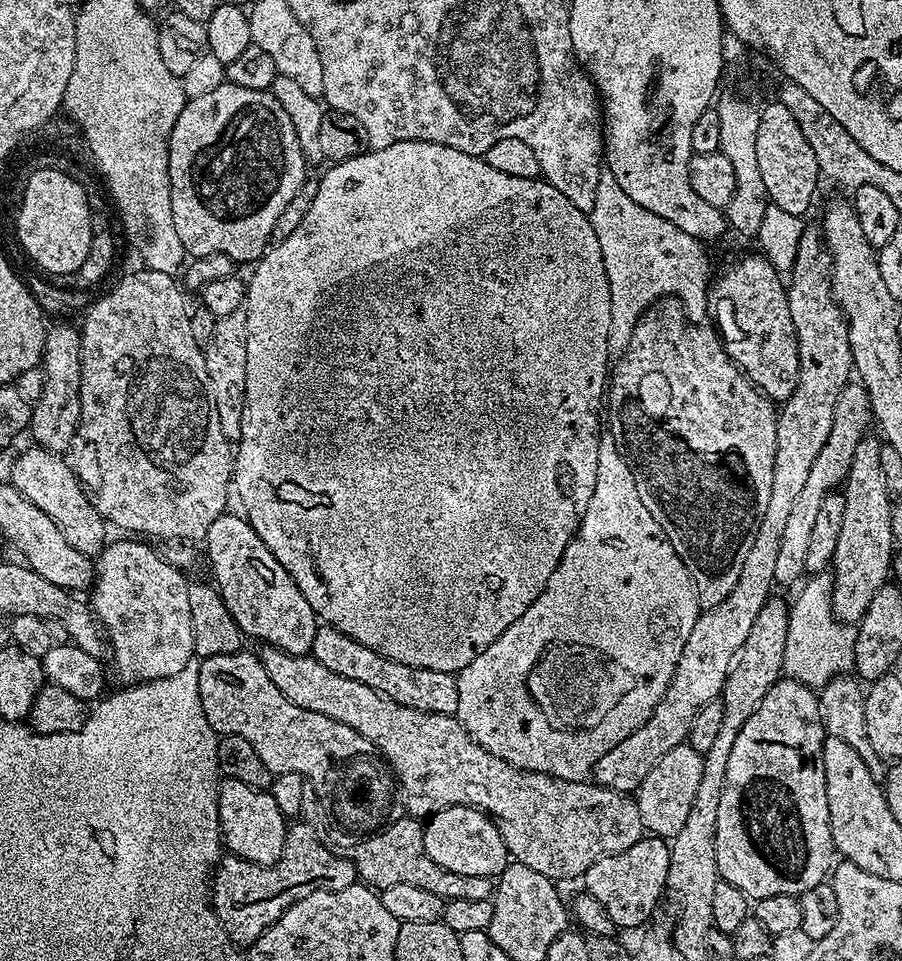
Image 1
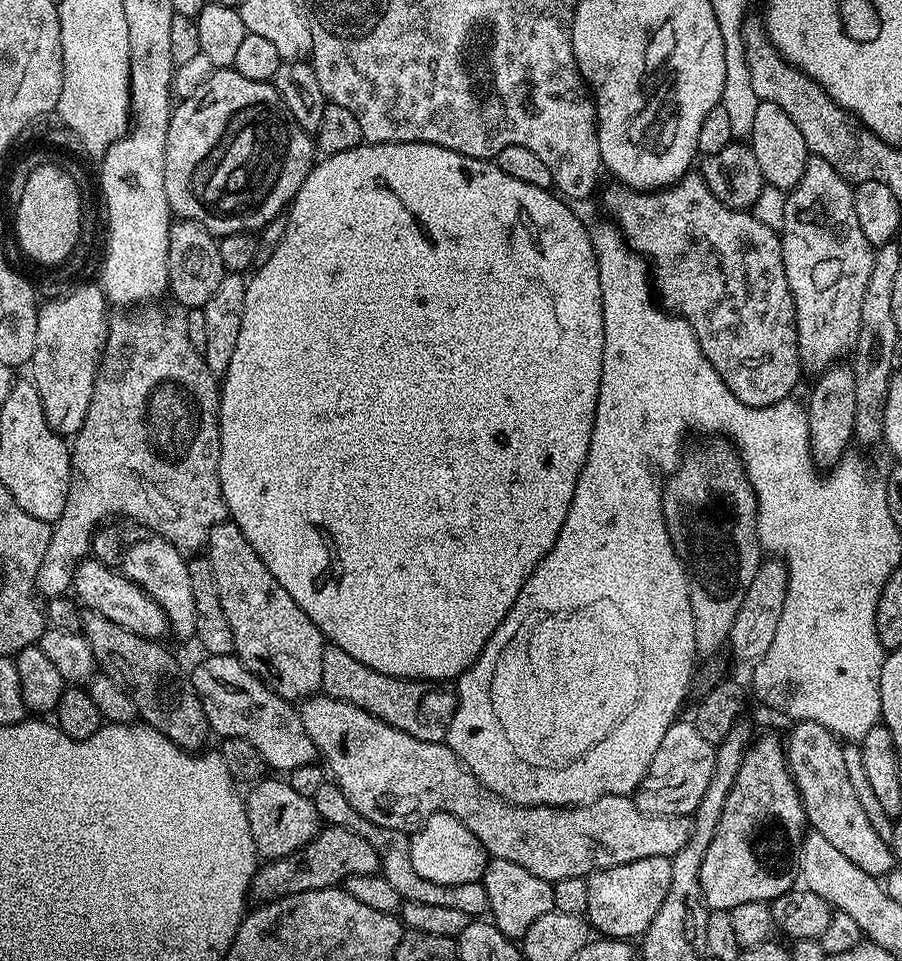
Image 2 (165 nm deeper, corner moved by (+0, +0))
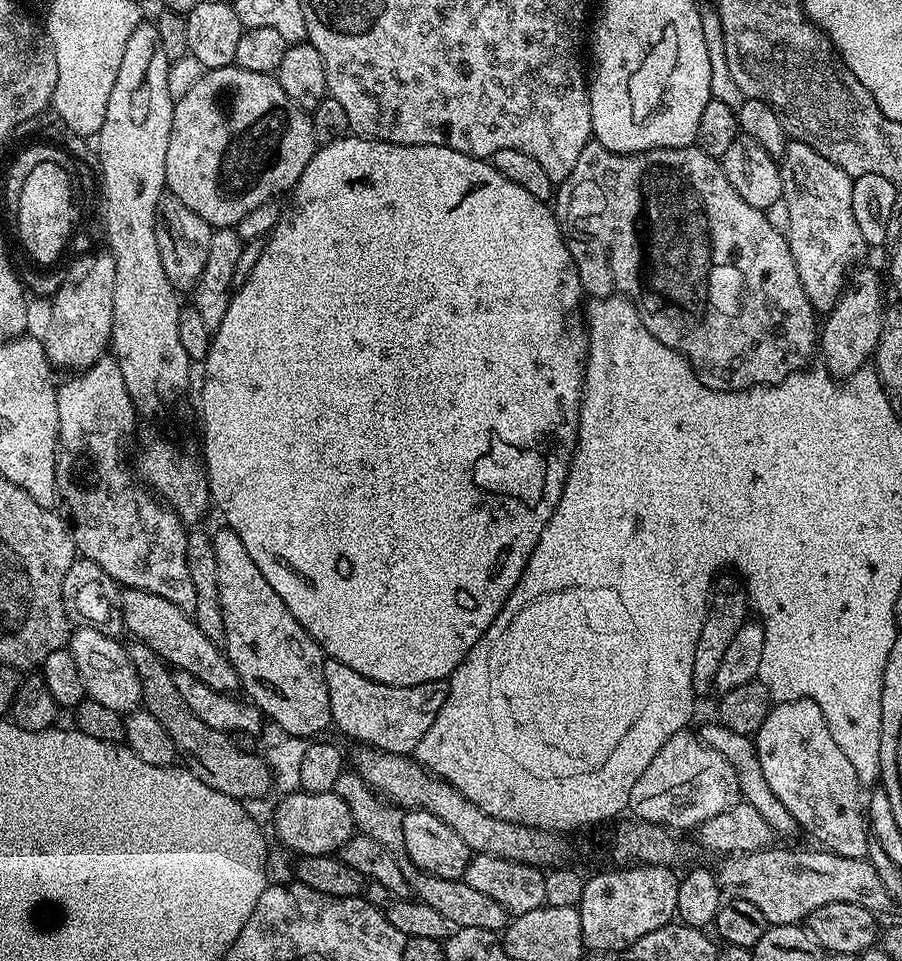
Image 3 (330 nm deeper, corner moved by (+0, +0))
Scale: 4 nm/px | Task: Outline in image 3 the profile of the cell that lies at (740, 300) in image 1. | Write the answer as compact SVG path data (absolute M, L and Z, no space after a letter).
M590 142L578 157L574 170L570 170L568 177L555 189L554 218L560 224L564 247L574 258L585 293L592 298L619 294L631 300L646 330L650 330L662 346L670 346L670 350L680 353L688 361L693 374L715 392L739 392L741 388L778 384L790 374L801 371L809 363L807 360L812 352L814 356L817 351L818 313L806 298L806 290L802 290L802 278L798 278L798 266L794 266L787 235L770 226L765 209L750 206L750 202L738 198L738 190L730 186L723 163L701 148L655 148L649 152L618 154L606 150L606 146Z

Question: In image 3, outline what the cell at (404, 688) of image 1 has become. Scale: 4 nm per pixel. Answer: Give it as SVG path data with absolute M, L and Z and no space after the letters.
M331 658L325 659L324 677L330 694L332 724L360 740L356 742L361 745L399 756L415 753L418 742L422 742L426 730L434 726L434 718L438 718L438 710L442 710L442 702L448 697L448 680L422 682L405 688L386 686Z

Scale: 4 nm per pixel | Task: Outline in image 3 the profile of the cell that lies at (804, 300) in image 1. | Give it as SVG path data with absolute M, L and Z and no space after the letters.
M797 140L785 143L784 155L779 157L778 163L784 183L783 198L790 212L786 233L790 254L794 258L794 266L798 266L798 278L802 278L802 290L806 290L806 298L817 313L827 314L844 292L844 285L854 265L859 261L856 259L866 251L862 233L858 230L858 222L854 222L853 177L848 176L846 170L842 170L834 162L822 158L822 154L818 154L810 146Z

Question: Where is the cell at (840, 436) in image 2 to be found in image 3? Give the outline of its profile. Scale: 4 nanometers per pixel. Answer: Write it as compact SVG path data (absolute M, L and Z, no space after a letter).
M853 267L844 285L844 292L831 312L823 317L818 332L818 352L819 355L824 355L823 367L837 378L853 376L875 357L884 325L886 303L884 304L884 288L880 285L880 276L872 268L860 267Z

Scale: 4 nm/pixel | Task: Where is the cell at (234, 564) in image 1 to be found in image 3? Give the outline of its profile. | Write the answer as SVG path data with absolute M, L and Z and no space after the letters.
M220 526L217 532L213 531L211 538L214 542L214 559L216 559L218 565L218 598L222 602L222 622L226 622L226 638L224 639L223 647L226 649L228 661L232 663L234 670L238 674L243 695L247 697L251 703L255 704L267 719L269 716L269 718L277 724L275 727L288 737L319 737L321 735L319 732L322 731L324 727L329 727L329 725L332 724L330 694L326 690L326 678L324 677L324 662L326 659L324 653L321 652L320 647L312 641L307 630L297 622L294 618L294 614L290 614L286 602L282 602L282 598L278 598L274 586L270 586L270 582L266 582L266 578L262 578L262 570L258 570L258 566L254 566L254 558L250 558L250 554L246 551L246 546L242 542L242 538L238 538L238 534L234 534L234 530L227 526Z

